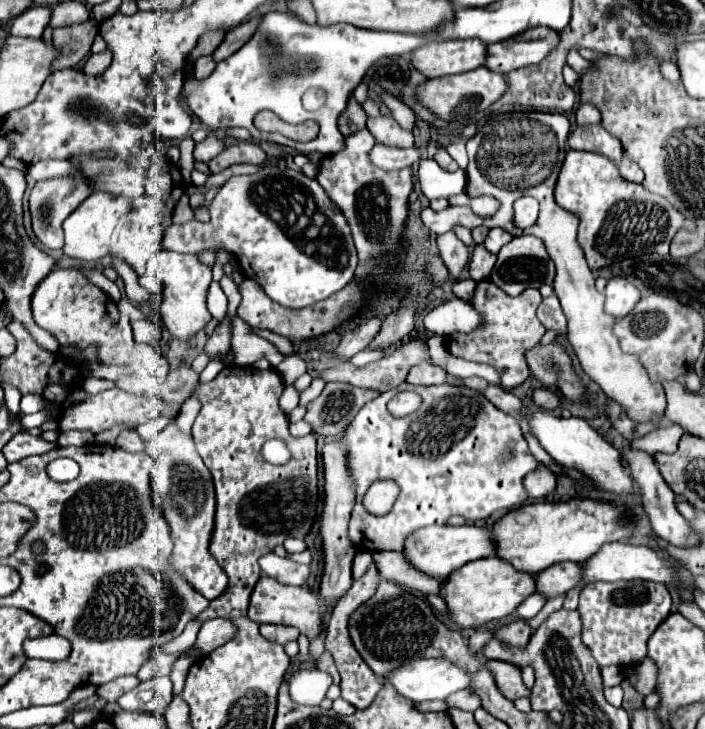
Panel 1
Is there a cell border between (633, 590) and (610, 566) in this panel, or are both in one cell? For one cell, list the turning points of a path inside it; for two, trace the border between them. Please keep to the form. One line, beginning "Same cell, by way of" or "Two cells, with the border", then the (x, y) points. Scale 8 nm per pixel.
Two cells, with the border (577, 610), (581, 590), (592, 583), (600, 581), (644, 580), (662, 583), (663, 586), (667, 586)

